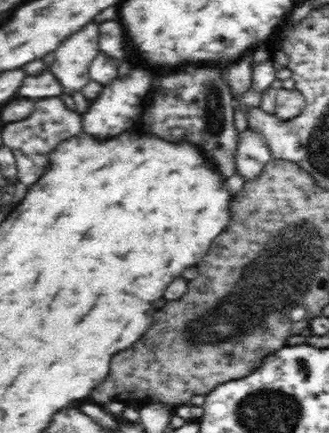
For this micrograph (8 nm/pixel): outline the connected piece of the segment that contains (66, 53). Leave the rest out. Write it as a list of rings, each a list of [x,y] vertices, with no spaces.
[[[92,20],[54,50],[54,63],[48,71],[58,79],[64,94],[70,96],[89,84],[90,63],[101,52],[98,36],[99,24]]]

